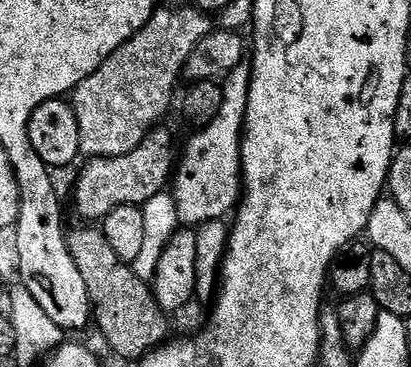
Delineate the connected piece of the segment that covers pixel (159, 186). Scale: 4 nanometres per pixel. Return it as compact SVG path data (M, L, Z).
M155 126L128 154L116 158L90 158L85 161L78 185L74 188L74 208L86 222L102 222L114 208L129 204L143 206L150 198L167 191L176 172L174 156L174 136L163 126Z

